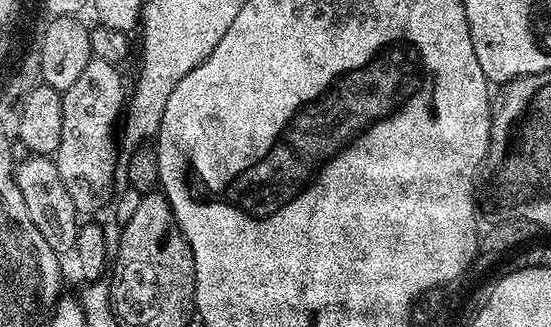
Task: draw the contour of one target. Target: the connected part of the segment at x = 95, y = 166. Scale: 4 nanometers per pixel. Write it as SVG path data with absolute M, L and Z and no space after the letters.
M91 59L88 67L72 87L62 93L62 110L64 111L64 124L60 127L60 147L53 154L52 160L60 171L60 179L64 179L64 187L68 195L72 195L72 203L78 208L79 214L94 213L110 197L114 189L114 176L119 176L120 141L116 130L124 117L124 110L128 104L128 85L122 82L119 66Z

